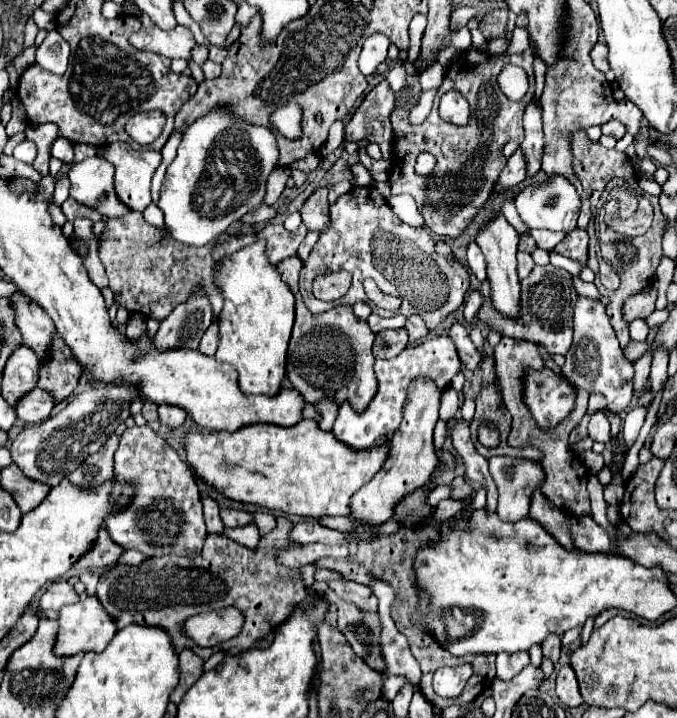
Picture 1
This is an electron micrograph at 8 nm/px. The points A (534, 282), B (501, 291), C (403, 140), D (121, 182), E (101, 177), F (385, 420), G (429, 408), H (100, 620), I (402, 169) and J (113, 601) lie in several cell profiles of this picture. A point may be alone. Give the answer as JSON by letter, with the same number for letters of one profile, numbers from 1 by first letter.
{"A":1,"B":2,"C":3,"D":4,"E":5,"F":6,"G":7,"H":8,"I":3,"J":9}

